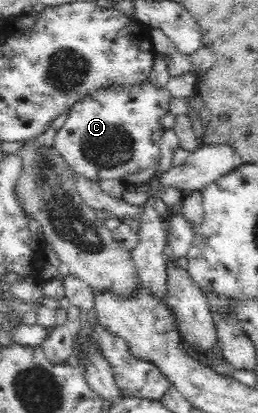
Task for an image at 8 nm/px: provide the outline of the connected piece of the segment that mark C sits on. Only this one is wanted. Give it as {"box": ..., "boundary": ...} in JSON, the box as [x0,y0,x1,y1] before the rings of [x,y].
{"box":[53,79,172,187],"boundary":[[[149,79],[137,86],[93,90],[67,111],[68,119],[57,130],[53,147],[73,172],[94,182],[119,179],[125,187],[131,184],[125,182],[127,175],[158,164],[158,146],[165,132],[161,117],[171,111],[172,99],[167,87],[157,89]]]}

